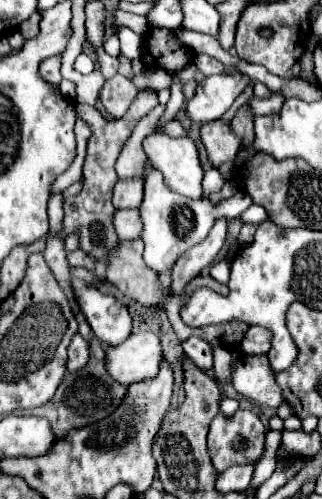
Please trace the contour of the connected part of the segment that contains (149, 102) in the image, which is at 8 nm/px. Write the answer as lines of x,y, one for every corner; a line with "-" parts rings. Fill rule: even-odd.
152,89
140,91
136,95
136,99
132,101
132,105
128,107
126,115
122,115
120,119
114,119
114,121
104,119
100,115
100,111
92,105
86,105
86,103
76,105
76,117
86,121
94,135
88,139
88,145
86,145
82,191
74,199
70,199
70,205
64,205
64,237
68,237
68,233
78,229
80,231
80,249
94,255
94,259
98,259
98,261
104,261
104,253
108,253
108,249
112,249
112,245
116,245
116,241
118,241
116,233
112,233
112,213
116,211
112,205
112,187
118,181
118,175
114,171
116,159
118,159
122,147
126,145
128,137
132,135
136,123
144,115
148,115
156,105
158,105
158,93

